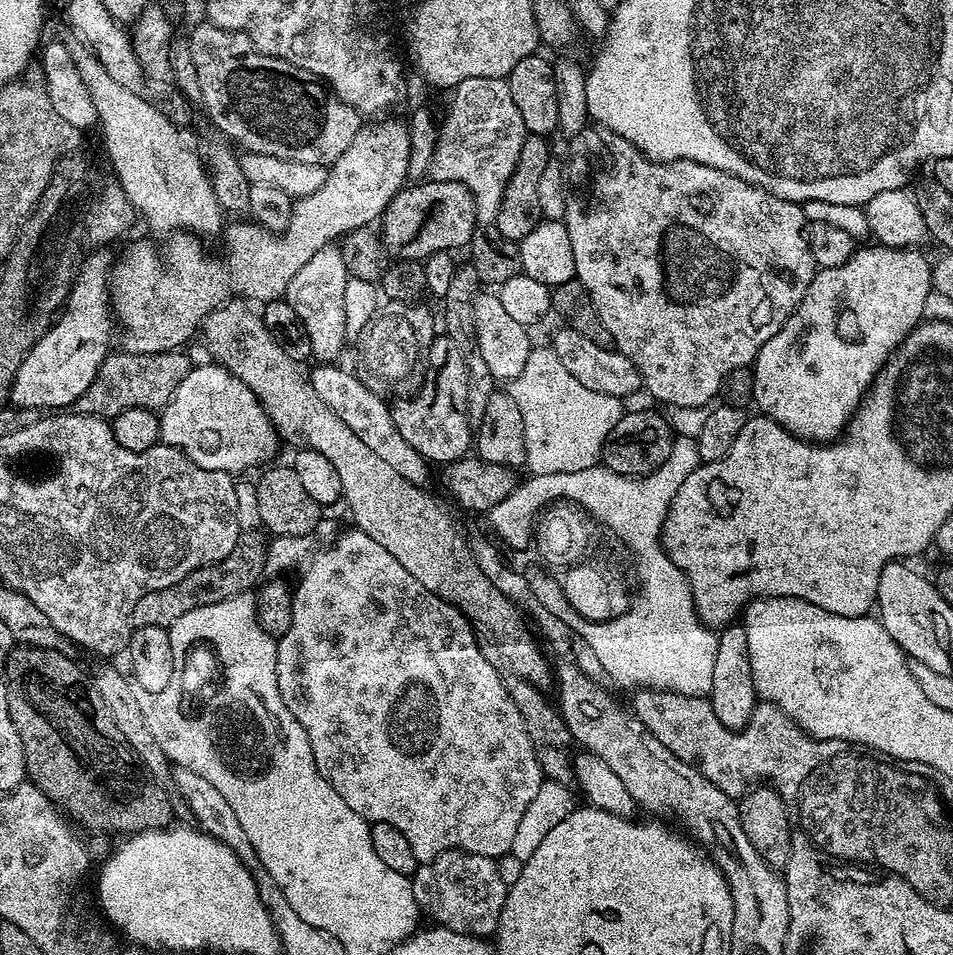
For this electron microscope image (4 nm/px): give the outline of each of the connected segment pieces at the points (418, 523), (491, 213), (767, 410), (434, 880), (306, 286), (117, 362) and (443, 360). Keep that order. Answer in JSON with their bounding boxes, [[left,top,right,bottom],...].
[[202,298,554,689],[427,78,529,224],[752,246,932,442],[411,850,510,938],[286,246,349,362],[74,351,190,418],[395,334,474,466]]

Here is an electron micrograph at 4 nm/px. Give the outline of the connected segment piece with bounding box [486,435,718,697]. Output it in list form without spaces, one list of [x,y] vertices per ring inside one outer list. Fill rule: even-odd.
[[[691,435],[673,439],[672,453],[670,458],[658,471],[651,472],[649,476],[635,477],[614,474],[614,470],[597,466],[586,470],[570,470],[566,474],[542,474],[541,476],[532,474],[528,481],[519,483],[513,492],[508,495],[498,506],[494,506],[491,512],[487,513],[486,520],[492,523],[492,528],[509,544],[514,550],[524,548],[524,536],[528,536],[528,512],[536,508],[536,504],[544,504],[548,496],[572,496],[572,500],[584,500],[584,504],[600,511],[608,511],[612,519],[616,520],[616,528],[620,528],[620,536],[636,548],[636,560],[640,560],[640,576],[644,576],[644,592],[640,592],[640,604],[636,604],[636,612],[632,616],[624,616],[620,620],[620,640],[612,636],[612,632],[604,632],[604,628],[588,628],[584,620],[576,620],[572,612],[568,612],[568,604],[564,604],[564,599],[560,606],[550,610],[550,614],[558,614],[566,626],[570,626],[573,633],[579,639],[585,640],[598,654],[598,662],[606,666],[606,674],[617,685],[636,684],[637,689],[641,688],[662,688],[669,692],[681,692],[691,696],[707,697],[712,690],[714,682],[714,654],[718,654],[717,633],[713,629],[707,628],[704,623],[696,617],[696,607],[692,601],[692,587],[688,585],[687,578],[670,562],[670,558],[664,553],[664,546],[660,542],[660,532],[666,522],[666,514],[670,510],[670,502],[674,494],[678,494],[678,486],[694,474],[694,470],[699,468],[702,461],[698,454],[698,446]]]

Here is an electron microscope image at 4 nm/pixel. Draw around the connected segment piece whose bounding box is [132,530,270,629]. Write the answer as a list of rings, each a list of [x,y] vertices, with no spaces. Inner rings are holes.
[[[241,531],[237,545],[227,549],[222,560],[216,561],[215,564],[203,564],[198,570],[186,574],[186,578],[162,590],[150,590],[150,594],[142,594],[132,611],[133,625],[136,628],[158,626],[169,629],[174,622],[178,622],[178,618],[182,618],[182,614],[190,614],[190,610],[214,606],[214,602],[222,602],[226,598],[234,598],[249,591],[253,587],[251,584],[259,576],[265,575],[264,566],[268,561],[269,543],[269,537],[263,531]]]

